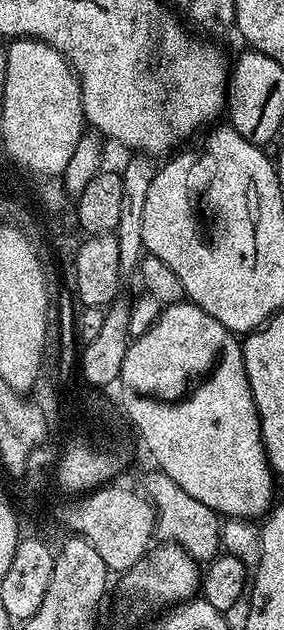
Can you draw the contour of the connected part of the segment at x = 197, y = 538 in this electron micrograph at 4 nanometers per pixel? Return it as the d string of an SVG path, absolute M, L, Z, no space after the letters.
M152 470L147 476L147 489L145 495L155 508L155 531L160 541L168 544L178 544L191 555L196 562L210 562L220 555L221 530L219 525L221 517L205 502L197 502L193 494L185 494L173 478L158 470Z

